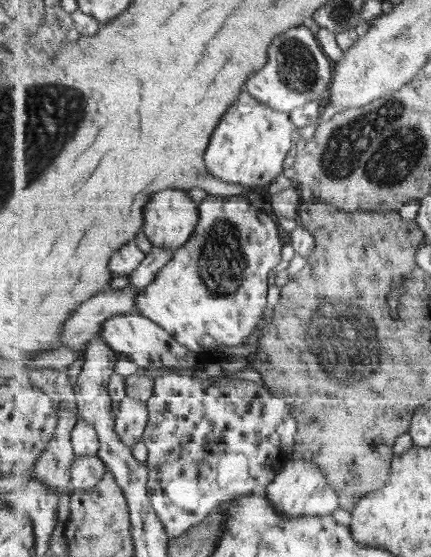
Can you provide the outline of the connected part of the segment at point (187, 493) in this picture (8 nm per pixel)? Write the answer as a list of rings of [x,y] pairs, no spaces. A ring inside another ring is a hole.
[[[175,373],[156,376],[154,389],[154,394],[147,401],[149,421],[143,439],[149,453],[149,496],[154,511],[162,519],[171,539],[199,525],[222,505],[250,494],[259,497],[267,495],[267,486],[291,460],[296,447],[298,424],[283,398],[264,388],[264,385],[260,388],[260,385],[250,380],[221,380],[218,386],[212,386],[208,379]],[[212,390],[218,392],[218,402],[212,402]]]

